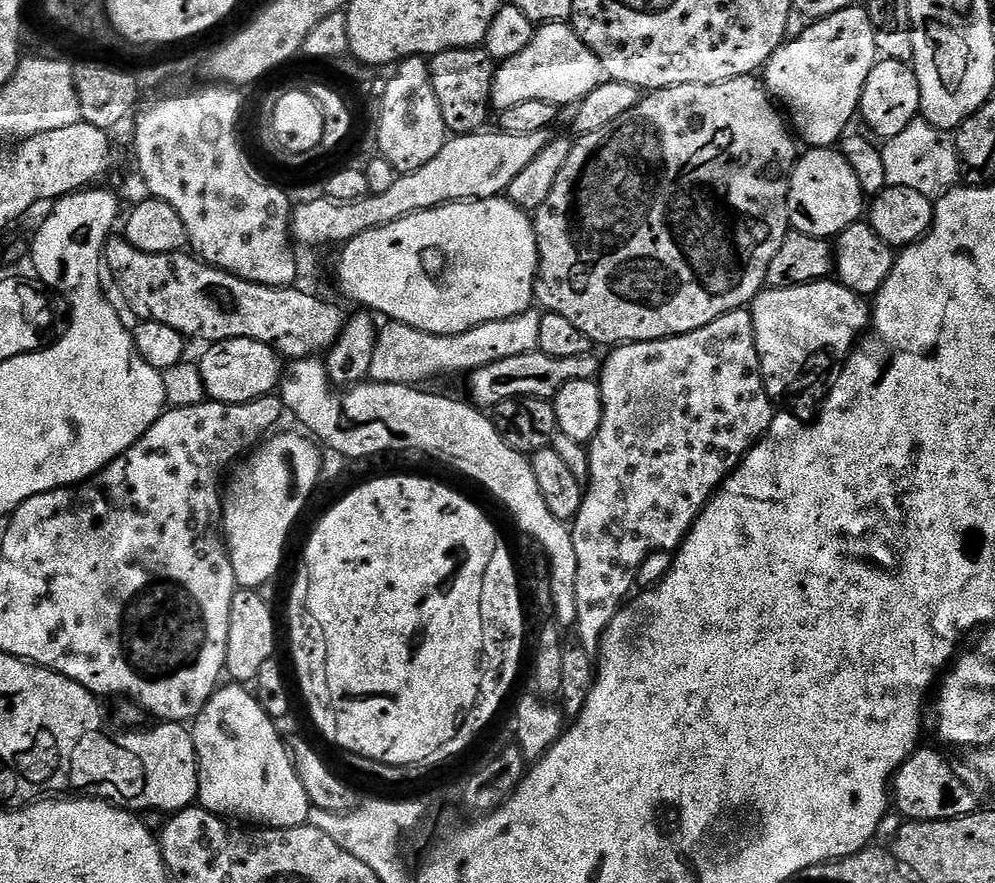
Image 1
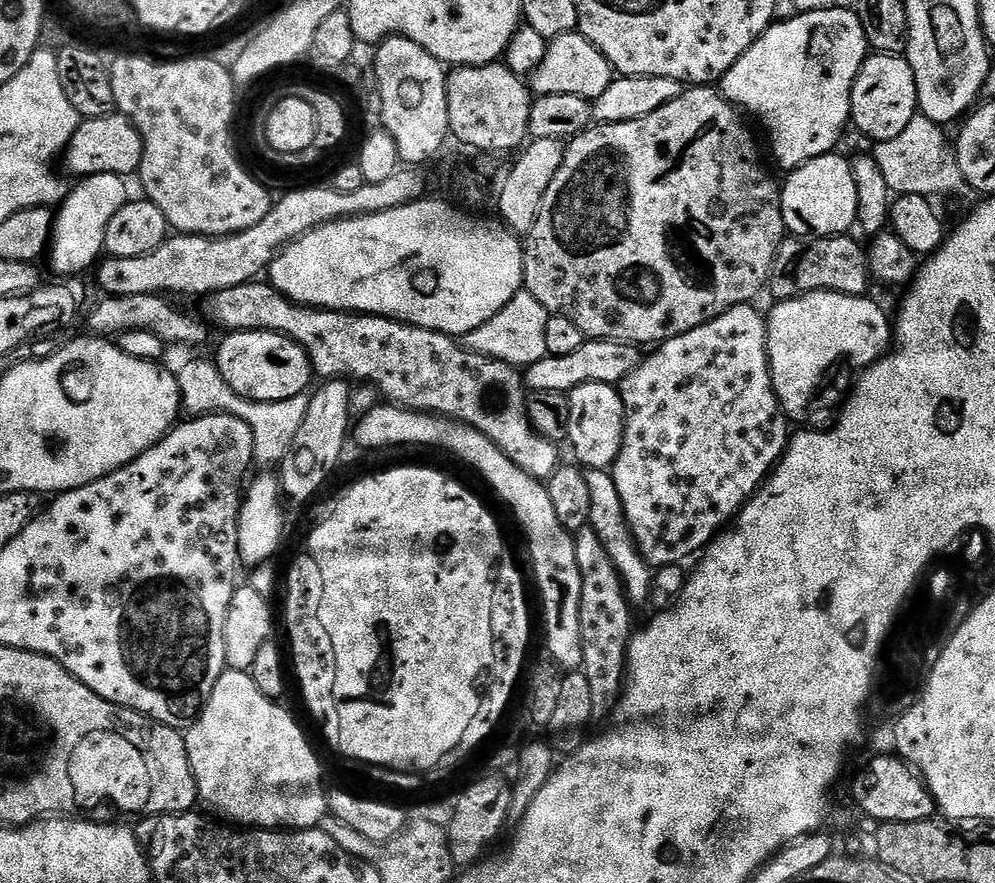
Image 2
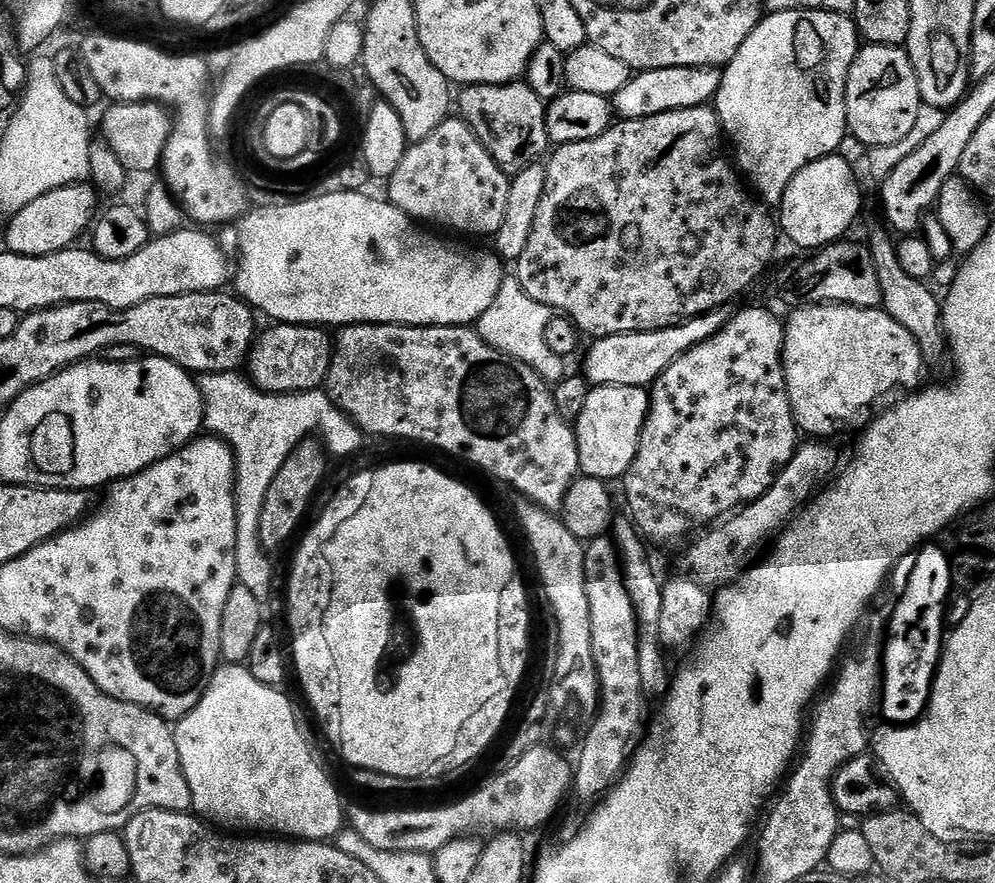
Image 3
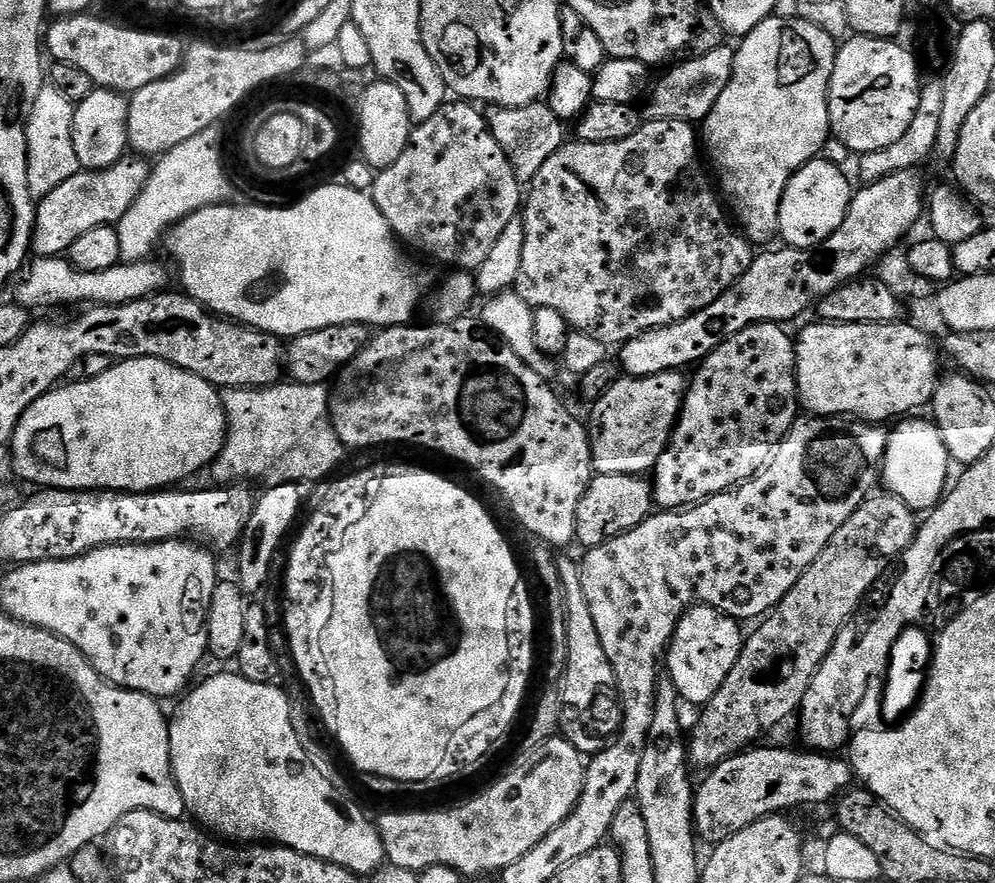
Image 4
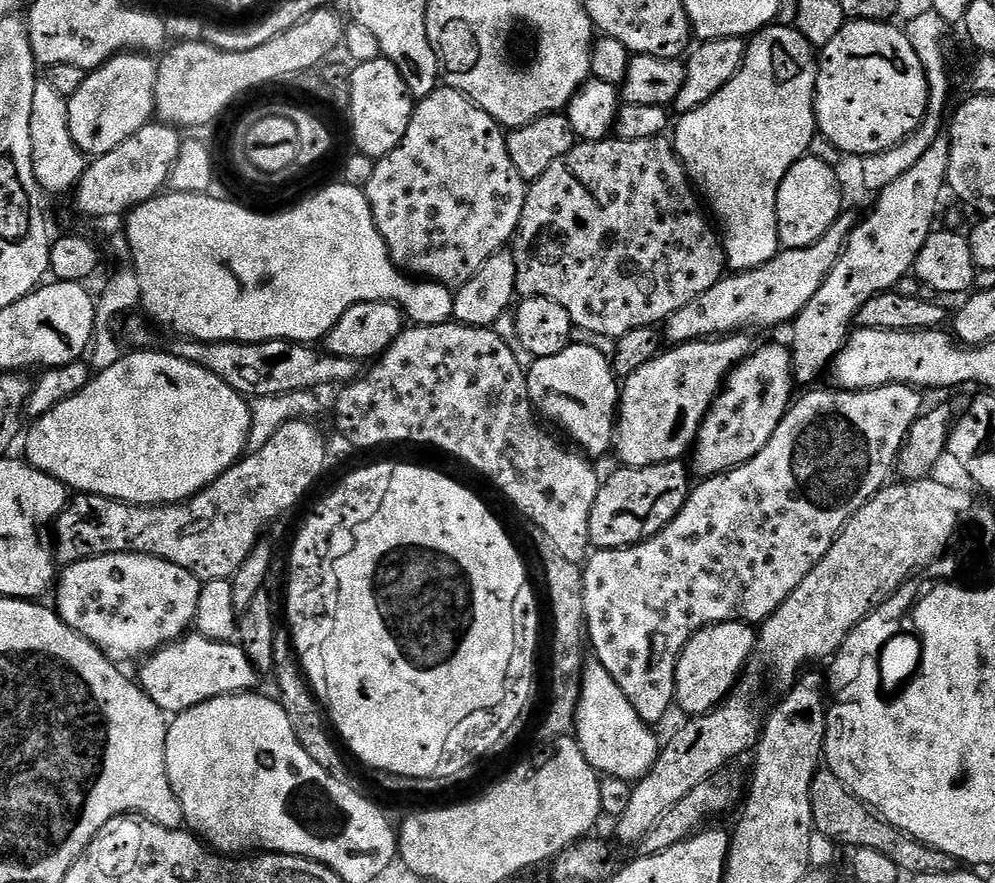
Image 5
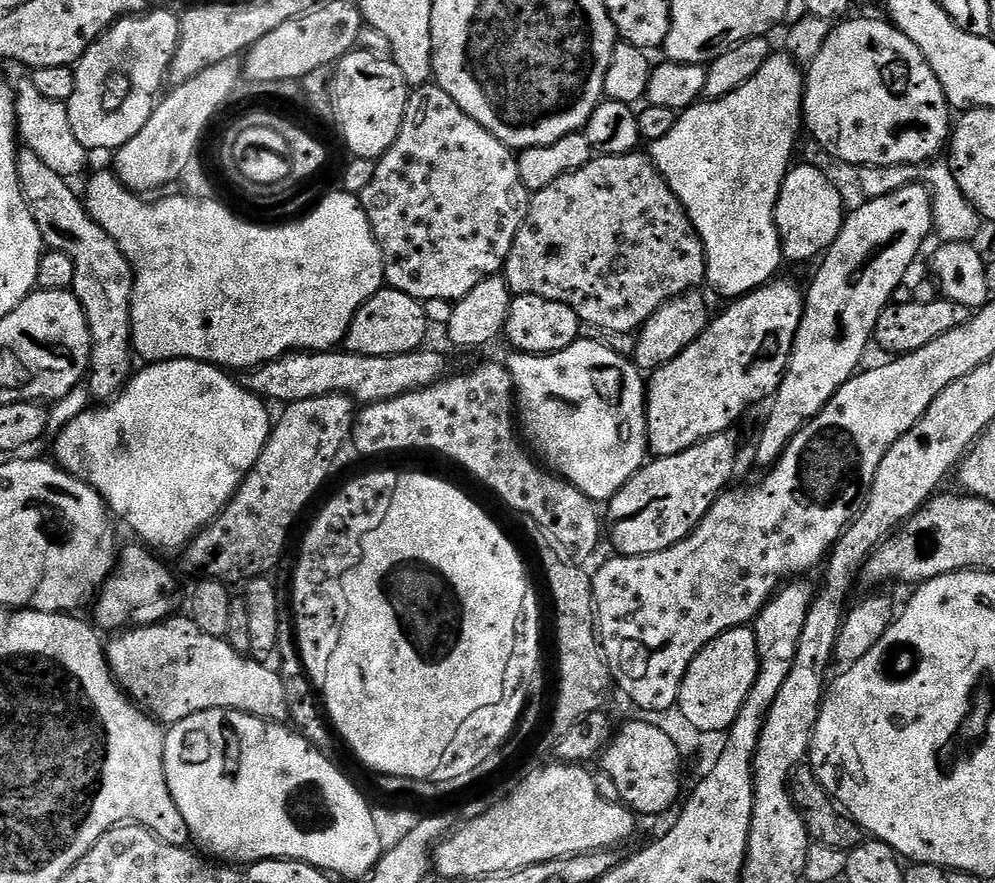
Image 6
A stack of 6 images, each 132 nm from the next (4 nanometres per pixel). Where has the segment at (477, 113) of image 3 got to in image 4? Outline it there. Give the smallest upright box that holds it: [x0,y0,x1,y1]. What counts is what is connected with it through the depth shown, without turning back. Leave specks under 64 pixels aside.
[486,102,566,186]

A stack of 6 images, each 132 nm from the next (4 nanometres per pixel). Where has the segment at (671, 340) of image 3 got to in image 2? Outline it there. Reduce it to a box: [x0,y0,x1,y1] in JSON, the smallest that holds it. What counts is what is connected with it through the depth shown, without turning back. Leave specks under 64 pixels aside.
[523,340,642,393]

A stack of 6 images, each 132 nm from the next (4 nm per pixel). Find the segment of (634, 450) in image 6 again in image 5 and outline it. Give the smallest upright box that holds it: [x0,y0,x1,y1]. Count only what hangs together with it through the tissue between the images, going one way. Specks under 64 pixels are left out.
[528,344,621,457]

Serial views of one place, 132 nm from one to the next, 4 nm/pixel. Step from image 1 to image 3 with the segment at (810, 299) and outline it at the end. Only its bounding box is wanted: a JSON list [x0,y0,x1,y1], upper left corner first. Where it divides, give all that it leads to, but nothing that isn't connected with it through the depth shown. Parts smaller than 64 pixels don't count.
[782,304,926,438]

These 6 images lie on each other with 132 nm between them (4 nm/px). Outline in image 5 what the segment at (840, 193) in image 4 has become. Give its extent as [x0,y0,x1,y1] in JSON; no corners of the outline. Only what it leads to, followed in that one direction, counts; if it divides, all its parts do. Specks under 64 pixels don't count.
[776,155,845,248]

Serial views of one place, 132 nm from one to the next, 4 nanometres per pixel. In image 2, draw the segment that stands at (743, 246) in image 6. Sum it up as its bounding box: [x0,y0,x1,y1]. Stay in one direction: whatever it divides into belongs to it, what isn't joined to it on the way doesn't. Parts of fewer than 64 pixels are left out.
[718,8,869,170]

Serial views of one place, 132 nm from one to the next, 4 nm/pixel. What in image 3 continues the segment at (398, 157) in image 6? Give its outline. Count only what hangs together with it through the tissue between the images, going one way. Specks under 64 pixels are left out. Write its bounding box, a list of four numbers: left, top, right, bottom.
[386,118,510,238]

